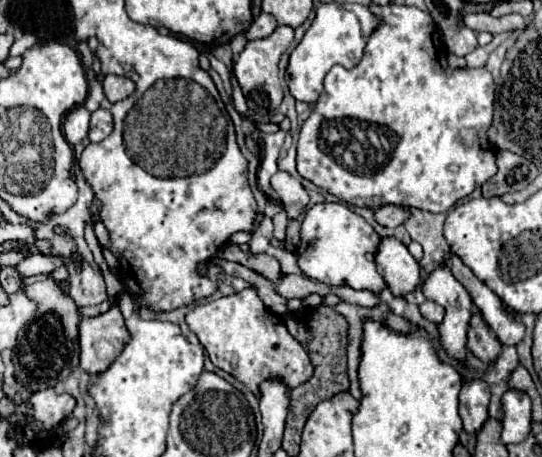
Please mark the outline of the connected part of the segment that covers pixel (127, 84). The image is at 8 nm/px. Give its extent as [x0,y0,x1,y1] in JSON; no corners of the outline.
[103,75,135,103]

